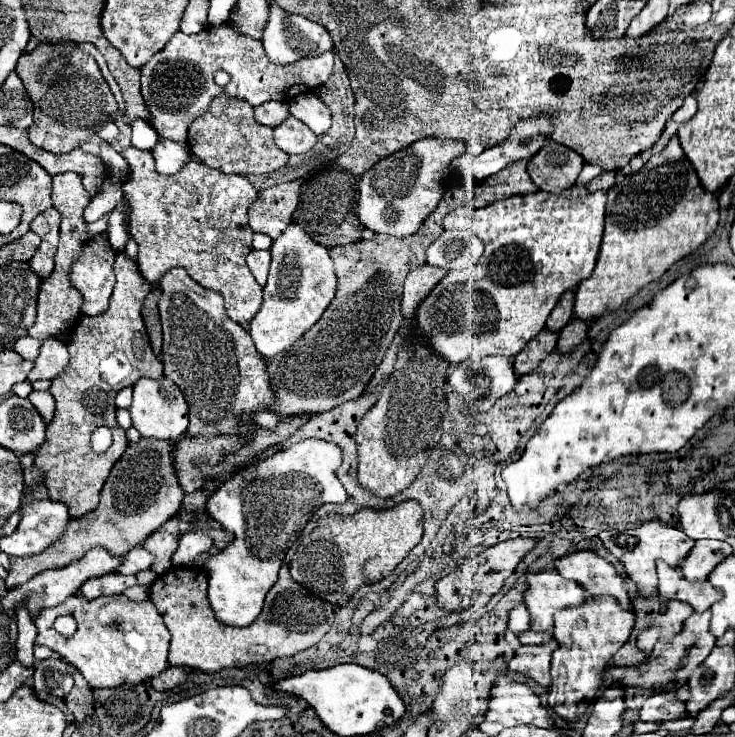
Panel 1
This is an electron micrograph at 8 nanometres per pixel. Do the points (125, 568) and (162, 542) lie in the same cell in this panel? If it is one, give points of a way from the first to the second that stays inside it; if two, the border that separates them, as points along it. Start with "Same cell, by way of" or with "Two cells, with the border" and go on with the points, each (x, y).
Two cells, with the border (141, 546), (144, 549), (146, 549), (146, 551), (149, 551), (153, 556), (155, 556), (155, 561), (154, 564), (151, 566), (151, 569)

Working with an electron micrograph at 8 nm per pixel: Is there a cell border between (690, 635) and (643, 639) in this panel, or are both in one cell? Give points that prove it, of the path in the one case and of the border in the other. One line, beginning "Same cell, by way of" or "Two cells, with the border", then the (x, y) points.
Two cells, with the border (648, 653), (653, 651), (654, 645), (657, 642), (672, 641), (682, 630), (686, 619), (693, 611)

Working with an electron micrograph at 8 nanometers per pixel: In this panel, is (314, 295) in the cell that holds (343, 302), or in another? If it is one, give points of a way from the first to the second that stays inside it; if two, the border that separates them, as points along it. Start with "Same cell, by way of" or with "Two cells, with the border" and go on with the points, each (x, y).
Two cells, with the border (314, 324), (322, 318), (322, 315), (327, 311), (327, 308), (330, 306), (331, 300), (335, 297), (337, 287), (337, 277), (335, 272)

